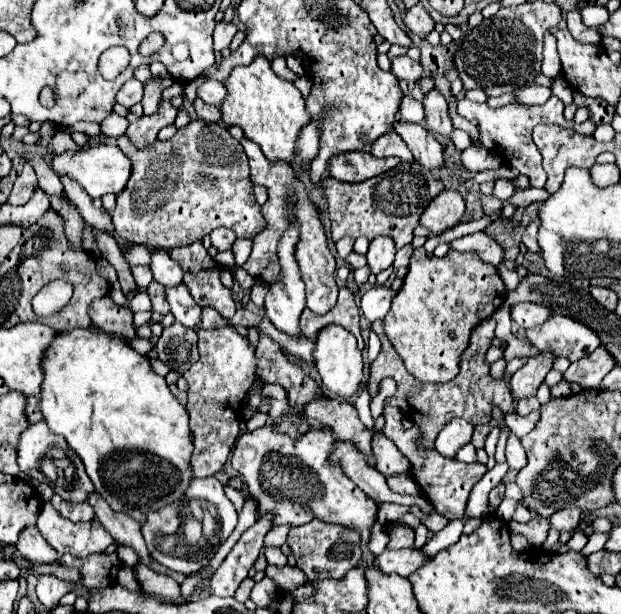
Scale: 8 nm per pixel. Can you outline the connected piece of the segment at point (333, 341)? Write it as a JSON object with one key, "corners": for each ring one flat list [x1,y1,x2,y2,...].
{"corners":[[328,324,316,334,316,348,314,348,314,364,324,386,338,398,350,400,360,382,362,382,362,354,356,348,356,338,338,324]]}

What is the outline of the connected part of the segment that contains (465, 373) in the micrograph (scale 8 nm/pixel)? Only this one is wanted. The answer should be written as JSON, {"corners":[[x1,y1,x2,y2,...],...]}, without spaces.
{"corners":[[494,318,484,320,482,324,478,324,478,328,474,328,472,338,470,338,470,346,462,354,462,370,454,380,444,382,444,384,424,384,420,380,414,380,414,376,410,376,406,372,400,356,394,352,394,346,390,344,390,340,386,340,386,334,382,332,382,320,372,322,372,330,382,340,382,350,380,350,376,362,372,364,372,374,370,374,370,382,368,382,370,394,374,396,378,392,378,384,382,378,388,378,388,376,394,378,396,380,396,394,392,398,388,398,386,404,396,406,406,418,410,418,420,428,418,445,425,449,434,447,436,434,442,430,442,424,446,424,450,418,464,418,472,426,478,426,478,424,488,424,492,420,494,408,500,408,504,416,512,414,514,412,514,398,512,398,504,380,496,380,490,376,490,364,486,362,486,350,492,346,494,328,496,328]]}

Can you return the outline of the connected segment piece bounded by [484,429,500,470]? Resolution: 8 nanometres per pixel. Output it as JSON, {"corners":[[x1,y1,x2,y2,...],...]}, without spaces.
{"corners":[[499,429,492,430,491,433,489,433,489,435,487,436,487,439,485,441,484,448,485,451,487,452,487,455,489,456,488,464,486,464,486,466,488,466,488,470,492,470,492,466,494,466,496,463,494,454,499,435,500,435]]}

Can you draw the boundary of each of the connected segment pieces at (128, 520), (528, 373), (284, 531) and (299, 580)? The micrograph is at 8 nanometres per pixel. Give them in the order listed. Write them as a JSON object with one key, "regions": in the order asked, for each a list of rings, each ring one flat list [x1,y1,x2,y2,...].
{"regions":[[[92,492,88,494,86,502,94,508,100,524,120,542,120,544,130,544,138,556,140,556,140,562,142,564,152,564,154,560,150,560,150,554,146,552,146,544,142,540,142,534,140,534,140,522,136,522,132,516,128,516,126,512,116,512,112,510,106,500,102,500,102,496,98,492]],[[542,350,538,356,532,356,518,372,512,374,510,380,510,390,516,398,528,398,536,396,536,390,540,382,544,380,546,372,552,368,556,356,552,352]],[[282,525,272,528,264,538,264,545,282,547,286,543,290,529,290,525]],[[266,566,266,570,264,570,264,574,268,576,268,578,272,578,282,590,286,590,286,588,296,588,298,584,304,584,306,582,306,576,302,576,302,572,298,572,298,568,294,566,294,568,290,568,290,566,282,566,282,568,278,568,278,566]]]}

